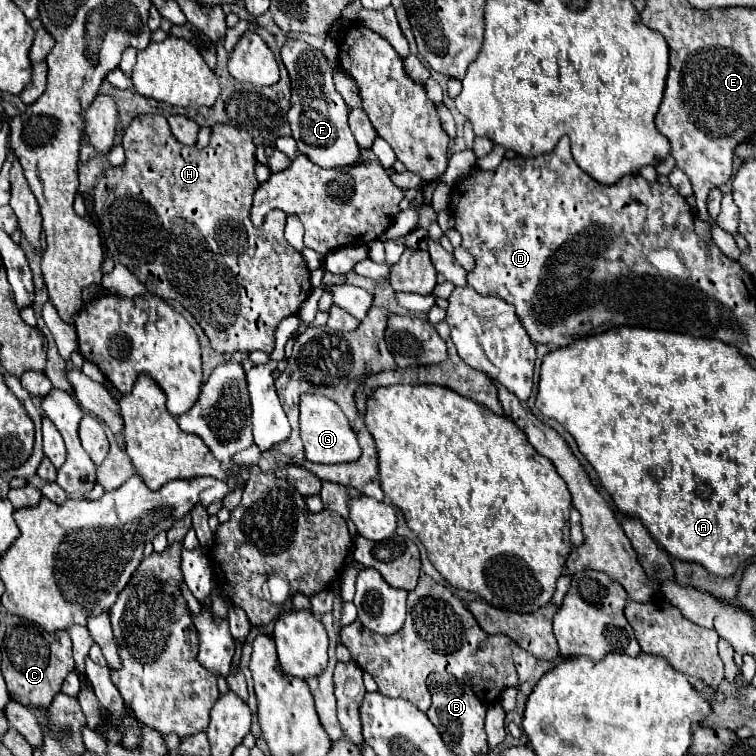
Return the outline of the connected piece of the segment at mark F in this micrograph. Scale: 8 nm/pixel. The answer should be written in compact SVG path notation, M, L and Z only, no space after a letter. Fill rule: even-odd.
M289 38L281 46L281 60L291 78L291 108L289 124L297 148L301 154L307 154L321 168L339 168L359 162L359 146L347 124L347 104L337 94L333 84L333 70L329 68L321 50L309 46L307 42Z

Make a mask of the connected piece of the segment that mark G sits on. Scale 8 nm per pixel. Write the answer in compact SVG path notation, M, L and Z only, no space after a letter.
M303 394L301 396L301 440L305 446L305 458L317 464L341 464L353 462L361 456L357 434L351 430L347 416L321 394Z

